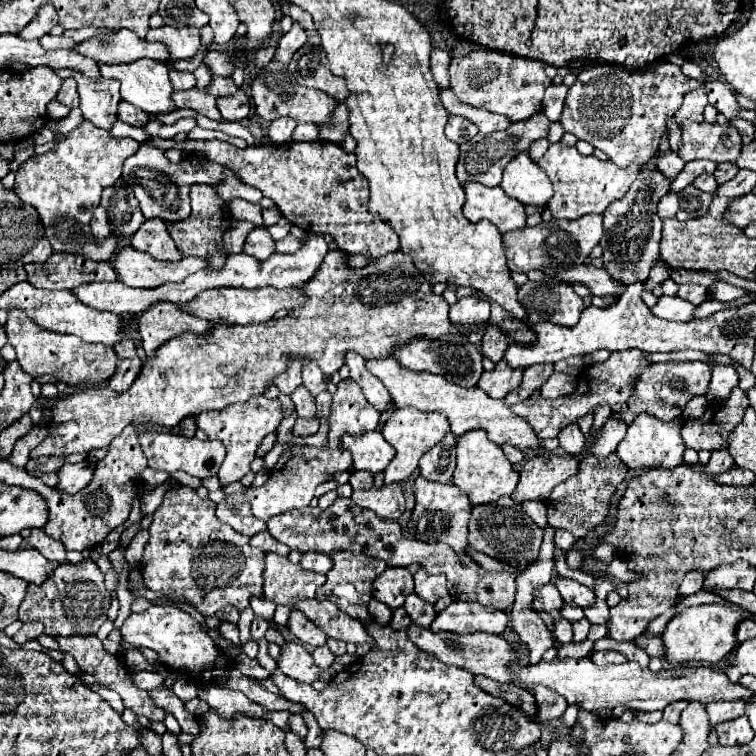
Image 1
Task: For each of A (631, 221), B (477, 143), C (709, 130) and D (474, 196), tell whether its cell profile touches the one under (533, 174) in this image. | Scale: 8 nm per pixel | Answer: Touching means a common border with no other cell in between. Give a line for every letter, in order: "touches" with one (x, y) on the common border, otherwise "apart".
A: apart
B: touches (507, 164)
C: apart
D: touches (511, 197)

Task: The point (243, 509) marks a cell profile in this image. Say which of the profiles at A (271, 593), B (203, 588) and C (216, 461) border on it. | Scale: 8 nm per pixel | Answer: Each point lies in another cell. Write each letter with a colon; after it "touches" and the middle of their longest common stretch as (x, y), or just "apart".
A: apart
B: touches (227, 524)
C: apart

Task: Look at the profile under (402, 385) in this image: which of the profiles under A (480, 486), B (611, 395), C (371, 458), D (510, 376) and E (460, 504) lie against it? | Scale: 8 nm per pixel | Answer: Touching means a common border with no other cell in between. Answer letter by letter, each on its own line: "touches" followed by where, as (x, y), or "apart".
A: touches (486, 434)
B: touches (525, 421)
C: apart
D: touches (488, 393)
E: apart

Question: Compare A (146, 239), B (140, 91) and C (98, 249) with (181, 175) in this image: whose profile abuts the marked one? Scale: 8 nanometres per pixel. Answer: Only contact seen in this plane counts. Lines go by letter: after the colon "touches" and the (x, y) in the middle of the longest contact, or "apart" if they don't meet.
A: touches (156, 218)
B: apart
C: touches (126, 159)

